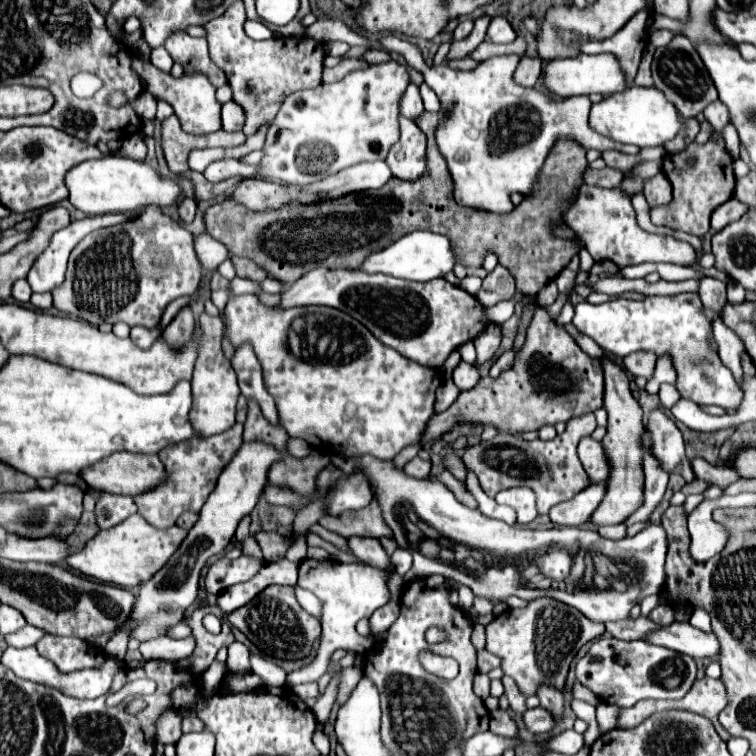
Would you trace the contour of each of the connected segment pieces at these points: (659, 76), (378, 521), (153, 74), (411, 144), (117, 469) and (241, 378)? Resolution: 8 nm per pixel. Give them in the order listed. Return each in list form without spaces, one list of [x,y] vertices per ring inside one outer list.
[[[674,36],[674,40],[668,46],[656,50],[654,60],[652,60],[652,78],[654,78],[654,86],[660,92],[664,92],[664,96],[686,118],[696,118],[696,114],[700,114],[712,100],[718,98],[716,86],[710,78],[702,58],[698,56],[694,46],[684,36]]]
[[[374,498],[366,508],[358,512],[344,512],[338,517],[324,516],[319,520],[326,529],[340,534],[344,538],[365,536],[370,538],[392,538],[392,530],[382,518],[380,504]]]
[[[132,54],[132,68],[136,70],[136,74],[140,76],[144,88],[152,94],[152,96],[160,96],[164,100],[168,100],[174,106],[176,116],[180,118],[182,130],[188,134],[210,134],[222,128],[222,118],[220,118],[220,102],[216,100],[214,92],[216,88],[208,82],[208,78],[204,74],[184,74],[178,80],[172,78],[172,74],[158,70],[152,62],[138,58],[136,54]]]
[[[400,118],[400,142],[392,146],[386,162],[396,178],[414,180],[424,174],[426,168],[426,136],[408,118]]]
[[[114,452],[112,456],[106,456],[104,460],[92,464],[90,468],[84,468],[80,472],[80,478],[94,490],[110,492],[110,494],[128,494],[128,496],[138,496],[156,484],[160,484],[166,474],[164,466],[158,460],[158,456],[148,456],[148,454],[136,454],[136,452]]]
[[[244,342],[240,348],[236,348],[232,356],[232,368],[236,370],[240,390],[246,398],[254,398],[262,410],[262,414],[272,420],[272,424],[278,424],[278,412],[272,396],[266,392],[262,384],[262,366],[248,342]]]

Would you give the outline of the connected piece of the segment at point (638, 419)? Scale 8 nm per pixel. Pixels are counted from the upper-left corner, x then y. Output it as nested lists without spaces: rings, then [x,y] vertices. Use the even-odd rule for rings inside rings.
[[[602,356],[600,360],[604,366],[604,410],[608,412],[608,432],[602,440],[602,446],[606,456],[610,456],[610,476],[606,482],[604,502],[600,502],[590,518],[596,526],[624,522],[632,512],[636,512],[636,508],[640,508],[644,500],[644,472],[640,452],[640,436],[644,430],[642,408],[628,388],[626,370],[608,356]]]

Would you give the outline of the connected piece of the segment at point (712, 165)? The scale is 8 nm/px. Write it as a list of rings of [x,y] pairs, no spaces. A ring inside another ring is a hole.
[[[716,132],[706,144],[690,142],[686,150],[676,154],[666,154],[662,162],[662,170],[674,186],[674,200],[664,208],[652,208],[652,224],[668,226],[674,230],[682,230],[702,238],[710,230],[710,214],[712,210],[730,200],[734,192],[734,168],[732,156],[726,152],[726,144],[722,132]]]

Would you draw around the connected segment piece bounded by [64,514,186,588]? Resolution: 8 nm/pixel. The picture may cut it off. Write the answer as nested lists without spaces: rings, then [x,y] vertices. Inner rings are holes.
[[[134,514],[114,528],[100,530],[92,540],[86,542],[86,546],[80,552],[70,554],[64,562],[72,570],[78,570],[80,574],[94,578],[98,582],[118,584],[122,588],[134,588],[148,582],[168,562],[168,558],[176,552],[184,536],[186,530],[178,526],[172,526],[168,530],[158,530],[152,528],[140,514]]]

